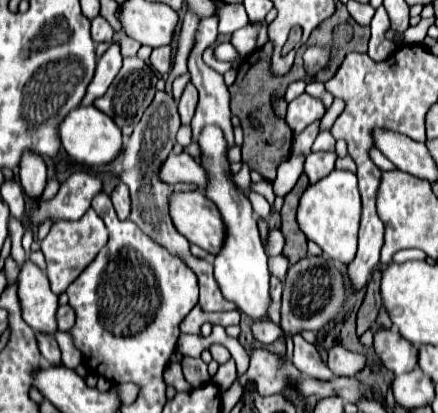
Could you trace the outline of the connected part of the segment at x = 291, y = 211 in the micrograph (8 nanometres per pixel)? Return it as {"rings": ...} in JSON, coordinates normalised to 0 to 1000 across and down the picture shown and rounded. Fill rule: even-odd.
{"rings":[[[692,419],[689,433],[683,433],[674,453],[648,477],[648,496],[642,506],[642,564],[651,574],[651,598],[646,617],[664,637],[678,637],[683,627],[701,622],[701,574],[683,559],[676,535],[676,513],[683,494],[683,472],[705,448],[703,429]]]}

